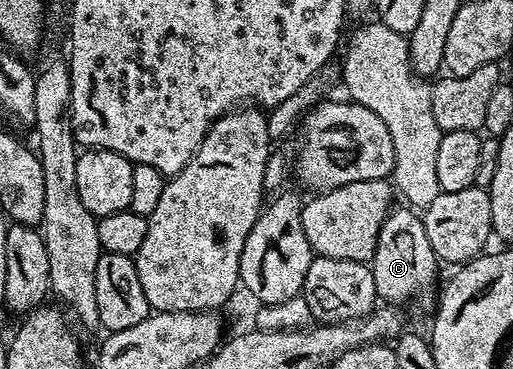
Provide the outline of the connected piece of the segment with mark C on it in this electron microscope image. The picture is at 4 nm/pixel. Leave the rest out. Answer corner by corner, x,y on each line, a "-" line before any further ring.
400,205
387,213
385,224
377,236
377,248
369,263
373,272
373,284
384,303
400,304
399,302
411,302
414,298
419,298
421,305
427,306
430,302
432,305
436,293
435,273
441,269
441,263
435,257
433,244
429,244
422,217
411,206

